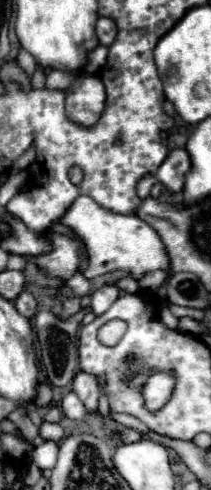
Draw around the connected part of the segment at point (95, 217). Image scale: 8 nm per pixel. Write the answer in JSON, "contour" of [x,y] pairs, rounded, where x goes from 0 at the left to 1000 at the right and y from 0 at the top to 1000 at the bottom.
{"contour":[[[379,398],[294,443],[294,459],[332,463],[408,500],[417,516],[417,549],[398,553],[408,569],[445,569],[521,553],[597,553],[645,573],[749,549],[815,557],[806,529],[758,480],[654,439],[531,435],[445,414],[445,406]]]}

